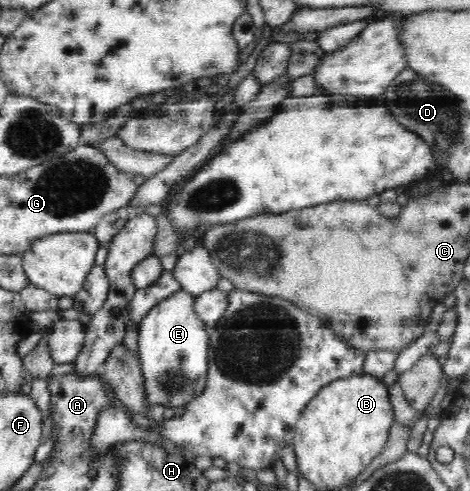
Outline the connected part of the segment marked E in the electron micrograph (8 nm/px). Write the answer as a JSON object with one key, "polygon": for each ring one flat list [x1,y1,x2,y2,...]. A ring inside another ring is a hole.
{"polygon":[[181,288,139,322,137,352,149,408,161,404,165,408,186,409,206,386,210,327,195,313,194,301,195,297]]}

